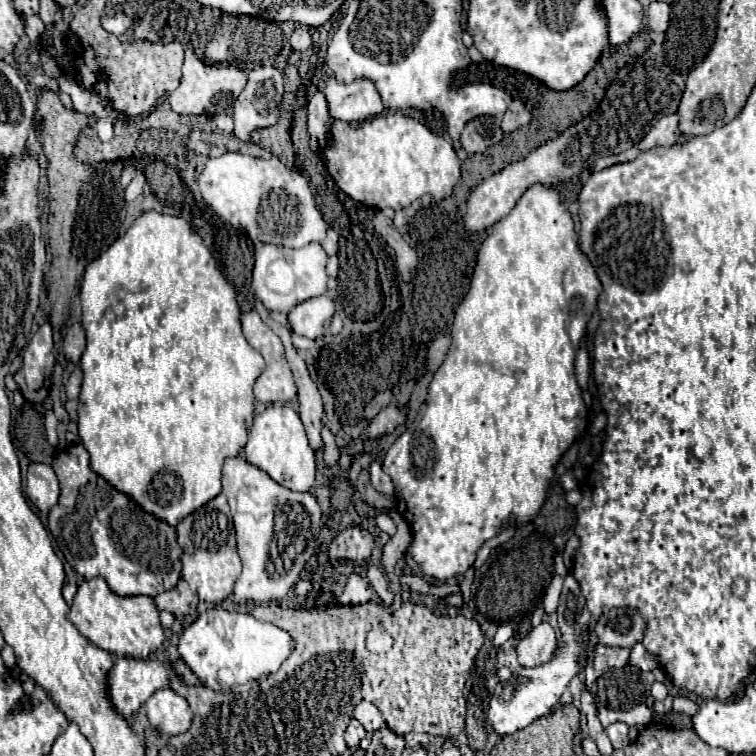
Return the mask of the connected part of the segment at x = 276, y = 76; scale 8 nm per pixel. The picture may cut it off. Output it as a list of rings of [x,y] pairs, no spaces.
[[[270,65],[252,69],[248,83],[234,101],[234,135],[242,141],[260,127],[270,127],[278,119],[278,105],[284,93],[284,77],[280,69]]]

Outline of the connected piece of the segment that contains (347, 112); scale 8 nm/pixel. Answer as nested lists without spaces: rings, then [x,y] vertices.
[[[328,77],[324,85],[324,95],[328,101],[328,111],[332,119],[342,119],[346,123],[360,123],[384,111],[380,93],[368,79],[356,79],[352,83],[336,81]]]

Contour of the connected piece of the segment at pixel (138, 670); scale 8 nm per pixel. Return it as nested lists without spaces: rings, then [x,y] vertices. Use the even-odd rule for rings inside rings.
[[[116,659],[110,673],[108,673],[108,679],[106,679],[106,685],[108,685],[108,701],[112,705],[112,709],[118,713],[118,715],[124,715],[124,717],[130,717],[134,715],[140,705],[158,689],[166,689],[168,687],[168,679],[170,675],[178,673],[180,677],[184,677],[184,681],[188,685],[198,685],[200,681],[196,679],[196,675],[184,665],[182,659],[176,661],[174,667],[170,667],[166,661],[158,661],[158,659],[148,659],[148,661],[138,661],[138,659]]]

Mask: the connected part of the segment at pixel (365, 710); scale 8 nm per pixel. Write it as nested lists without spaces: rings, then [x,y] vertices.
[[[360,701],[360,703],[354,707],[352,717],[358,719],[368,733],[372,733],[372,731],[376,731],[376,729],[380,729],[380,727],[384,725],[384,719],[382,719],[380,711],[376,709],[376,705],[372,705],[372,703],[368,703],[368,701]]]

